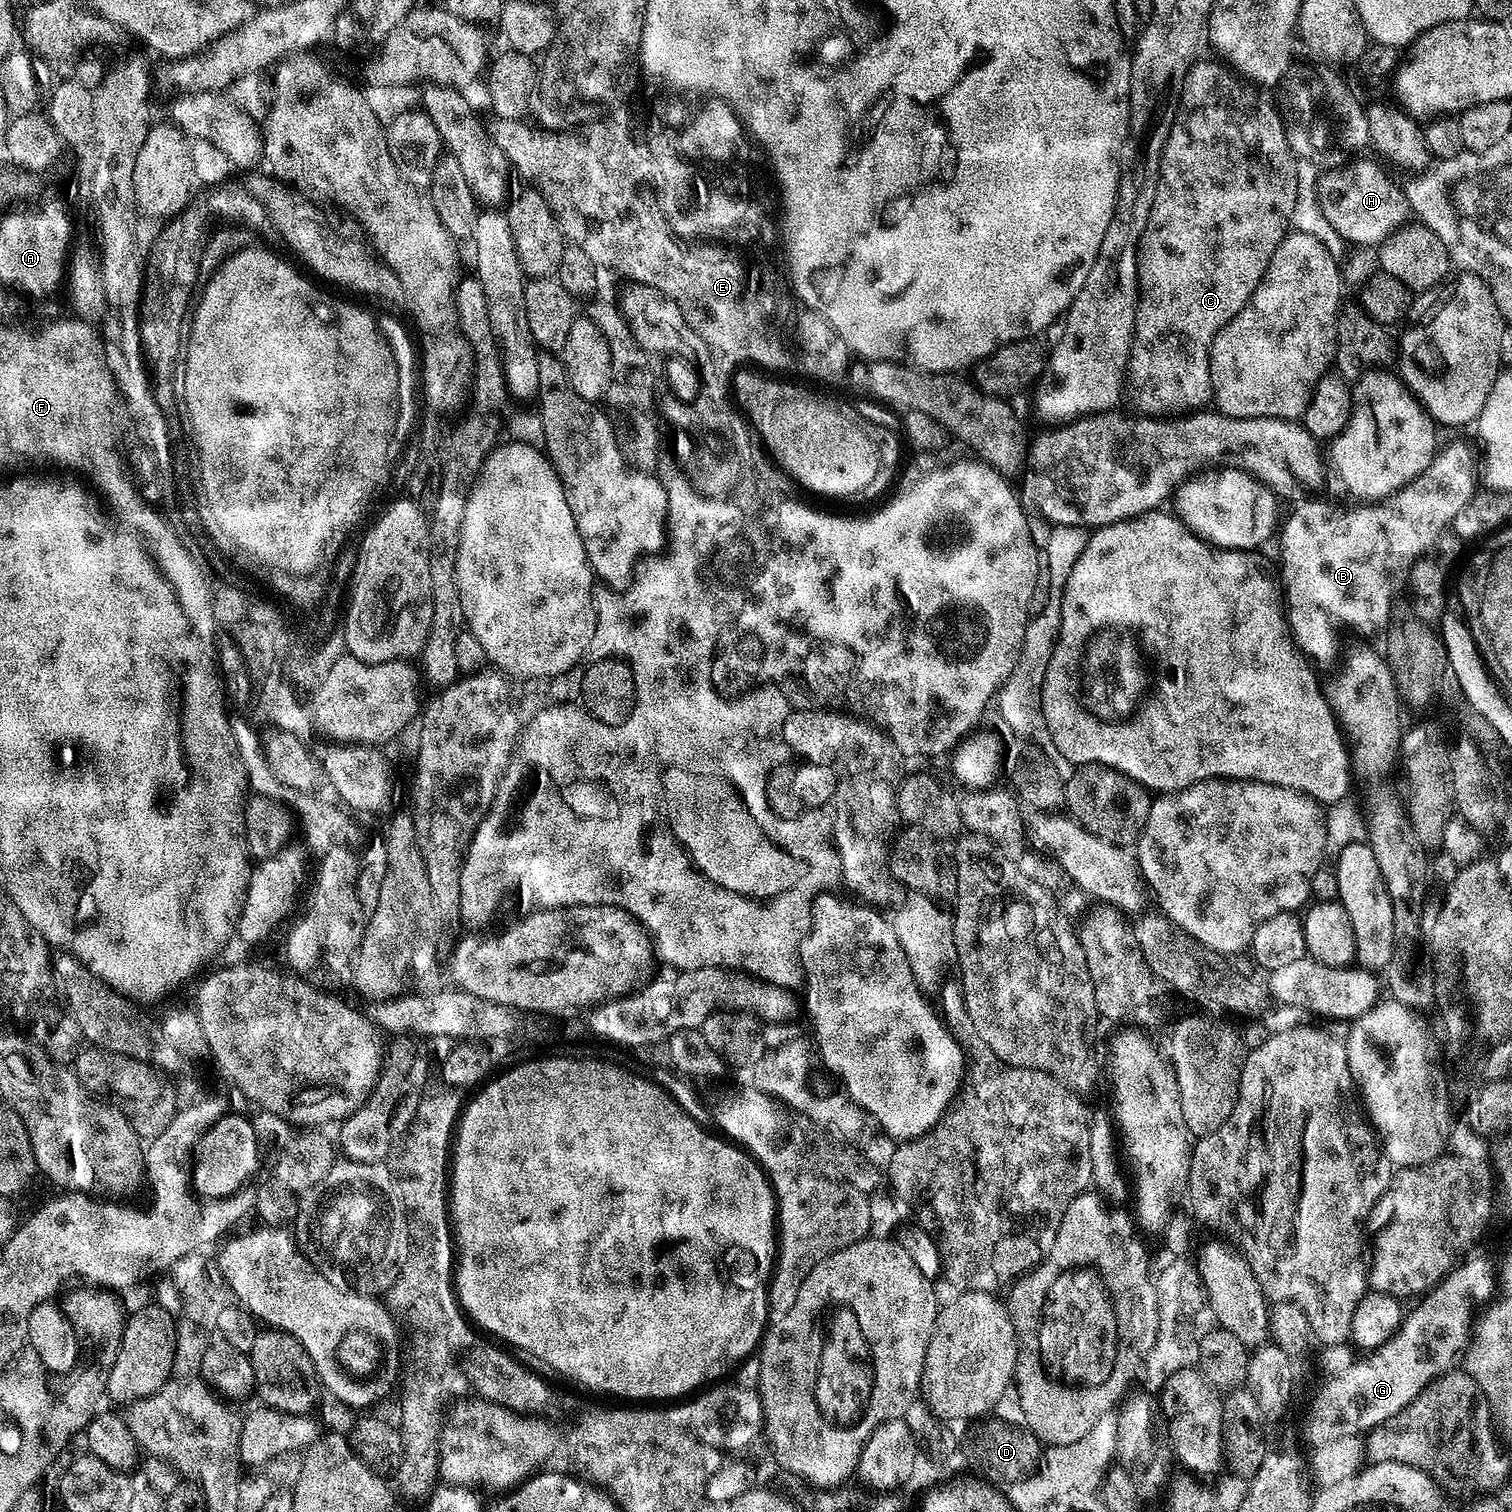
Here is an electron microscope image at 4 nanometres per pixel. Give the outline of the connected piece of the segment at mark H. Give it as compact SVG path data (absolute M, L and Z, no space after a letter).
M1379 159L1376 160L1356 160L1353 164L1348 162L1333 167L1318 180L1320 206L1336 233L1349 245L1379 246L1410 220L1410 205L1405 189L1399 188L1384 173L1385 165Z

